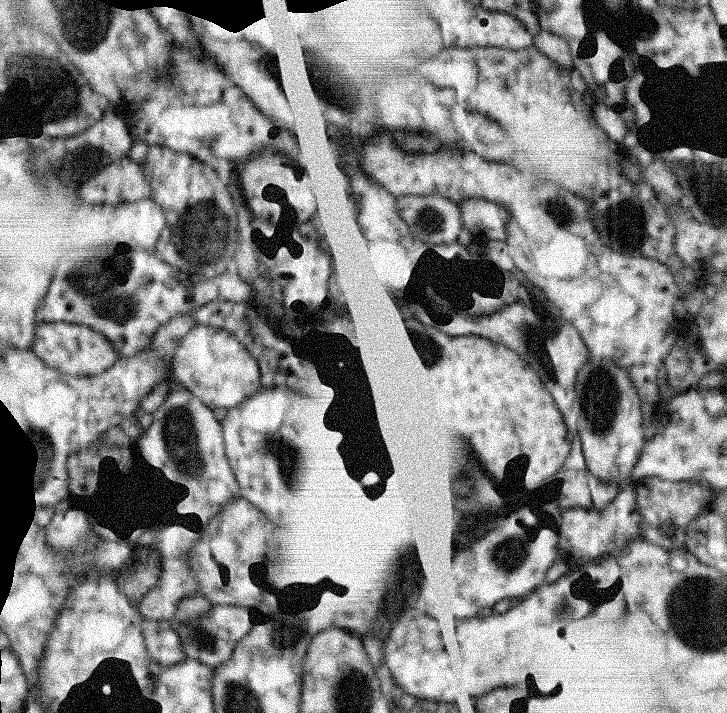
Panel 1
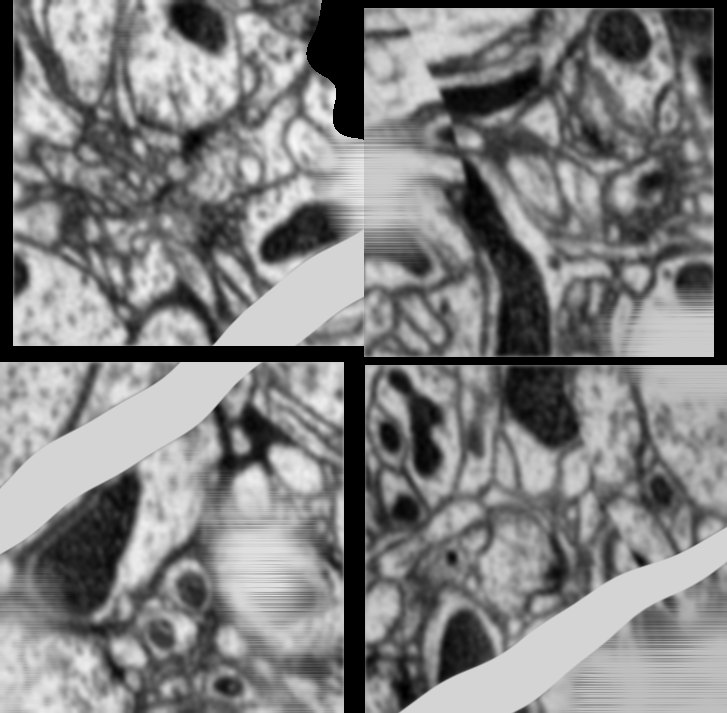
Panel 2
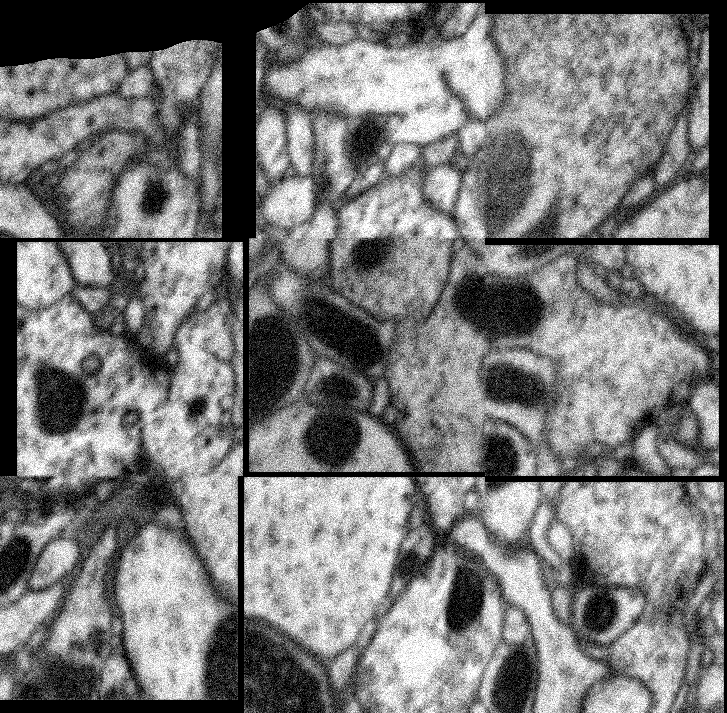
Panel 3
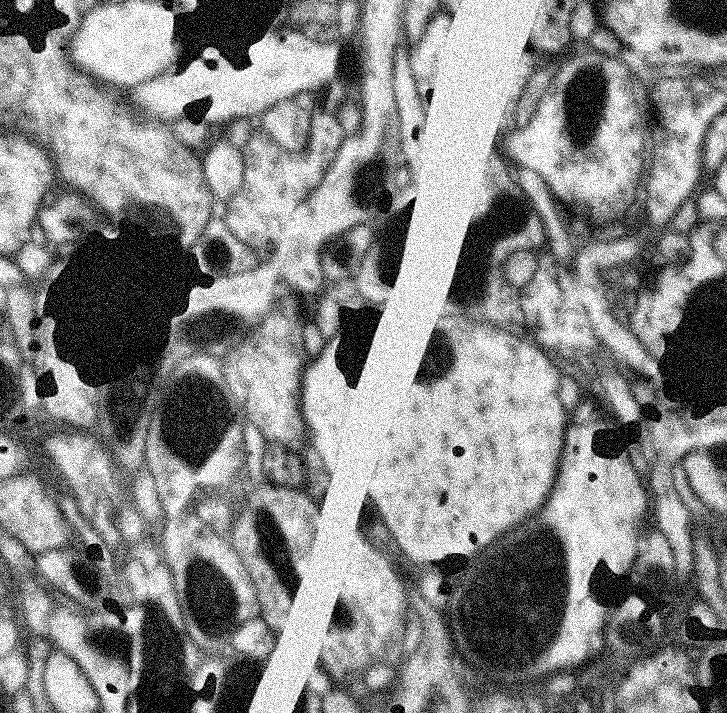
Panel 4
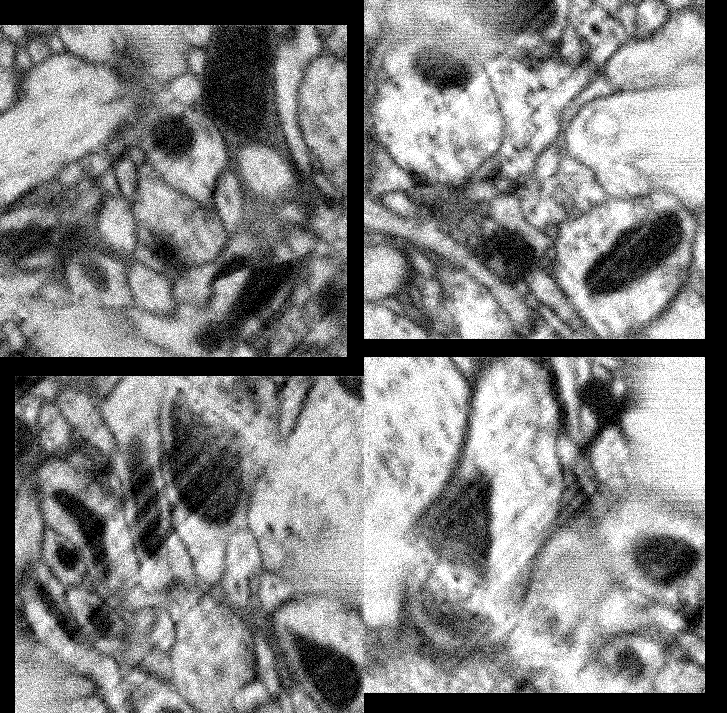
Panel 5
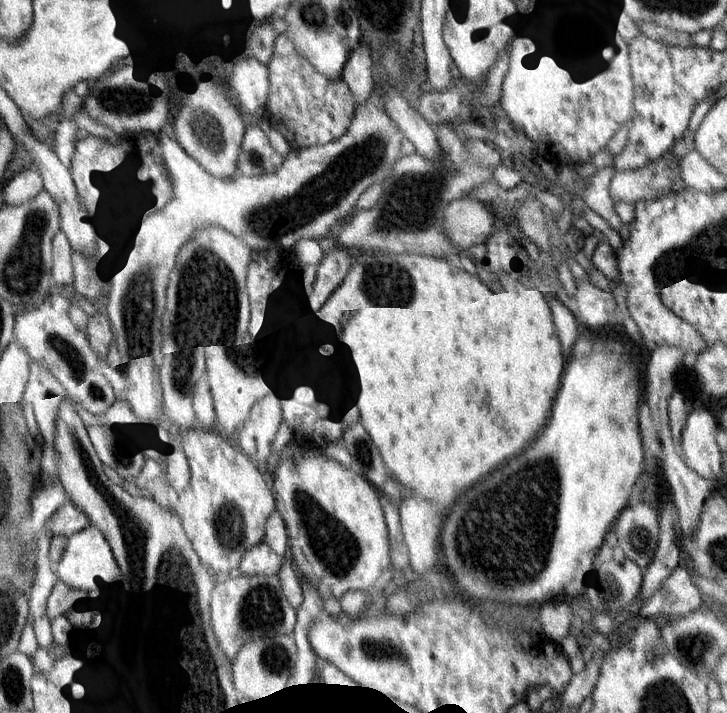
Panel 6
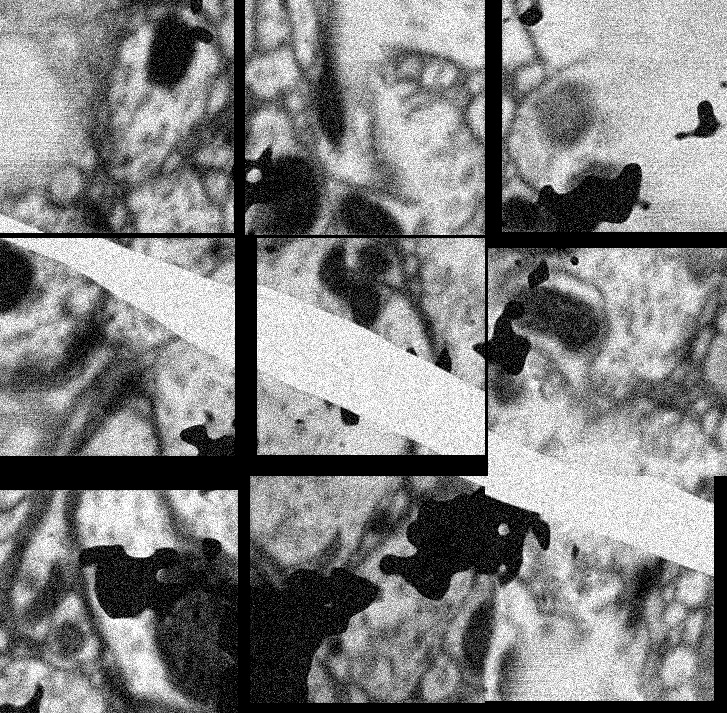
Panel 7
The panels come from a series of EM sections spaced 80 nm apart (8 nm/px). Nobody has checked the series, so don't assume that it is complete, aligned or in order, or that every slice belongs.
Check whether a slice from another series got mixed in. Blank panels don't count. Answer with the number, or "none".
1

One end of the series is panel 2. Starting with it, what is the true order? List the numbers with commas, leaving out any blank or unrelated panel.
2, 5, 6, 4, 7, 3

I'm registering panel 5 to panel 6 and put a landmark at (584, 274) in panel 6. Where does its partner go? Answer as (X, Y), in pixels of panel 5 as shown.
(514, 298)

